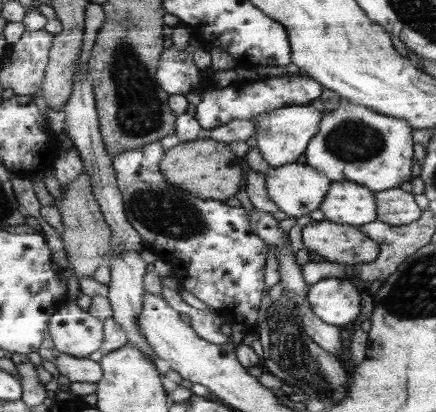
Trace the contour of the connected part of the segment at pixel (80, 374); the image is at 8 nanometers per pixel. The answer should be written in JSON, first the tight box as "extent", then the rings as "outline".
{"extent":[38,329,104,383],"outline":[[[48,329],[38,351],[43,361],[48,360],[54,363],[59,375],[64,375],[70,382],[80,381],[82,383],[82,381],[88,381],[88,383],[98,383],[104,375],[101,362],[93,361],[89,357],[74,357],[57,350],[53,345],[52,338],[48,335]]]}

